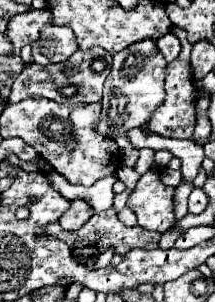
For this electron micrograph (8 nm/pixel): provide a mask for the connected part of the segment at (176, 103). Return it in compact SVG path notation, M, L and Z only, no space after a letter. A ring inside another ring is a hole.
M173 27L173 35L181 41L181 53L175 61L167 65L167 77L165 77L165 101L155 109L149 121L149 131L163 135L163 137L173 137L173 139L193 139L193 129L195 129L195 79L191 75L191 65L189 65L189 53L191 45L187 41L187 31Z

